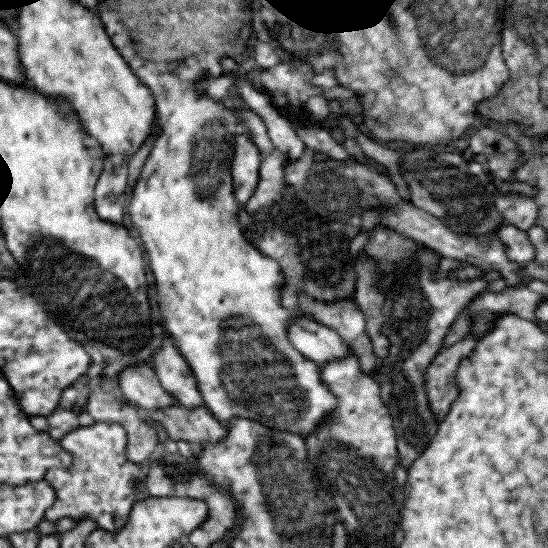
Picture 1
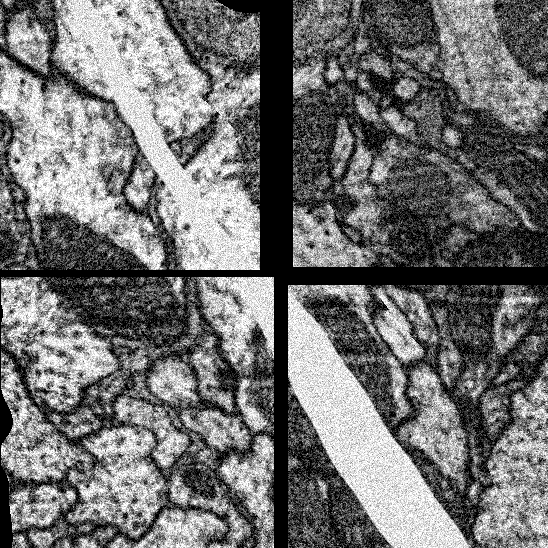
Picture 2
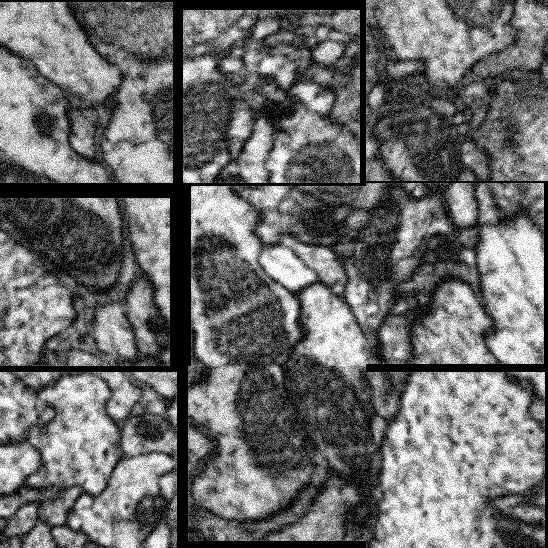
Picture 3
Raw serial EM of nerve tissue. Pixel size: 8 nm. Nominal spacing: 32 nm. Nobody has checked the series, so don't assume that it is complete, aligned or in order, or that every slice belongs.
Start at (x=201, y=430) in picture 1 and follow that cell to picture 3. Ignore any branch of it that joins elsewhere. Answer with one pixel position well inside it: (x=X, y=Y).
(x=169, y=380)

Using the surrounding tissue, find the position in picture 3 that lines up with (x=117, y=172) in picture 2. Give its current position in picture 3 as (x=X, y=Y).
(x=57, y=127)

